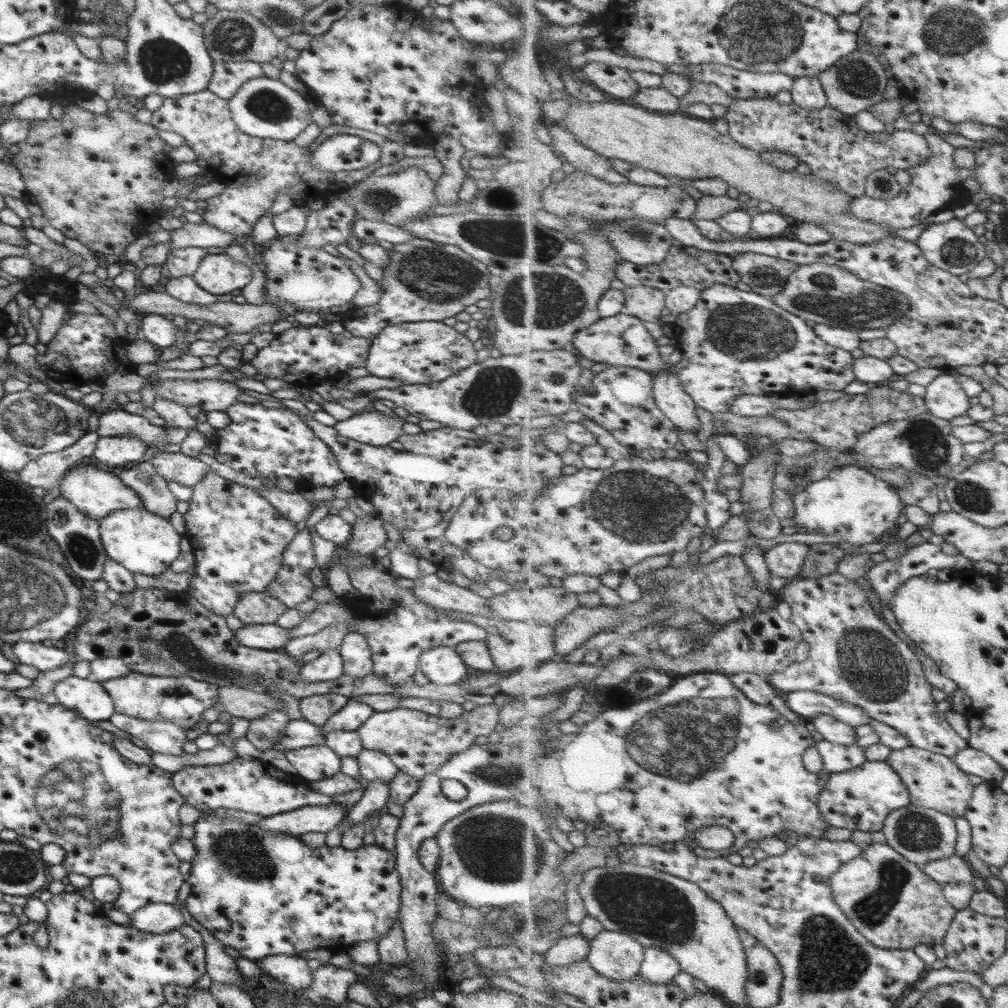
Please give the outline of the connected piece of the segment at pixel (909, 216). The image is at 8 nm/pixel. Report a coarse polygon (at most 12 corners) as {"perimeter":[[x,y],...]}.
{"perimeter":[[926,134],[932,155],[907,170],[911,182],[891,199],[867,195],[853,216],[911,228],[971,194],[959,182],[955,146]]}

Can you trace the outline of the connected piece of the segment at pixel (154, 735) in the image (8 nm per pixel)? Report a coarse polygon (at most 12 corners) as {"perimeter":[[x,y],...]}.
{"perimeter":[[114,712],[109,724],[149,752],[181,756],[185,730],[164,720]]}

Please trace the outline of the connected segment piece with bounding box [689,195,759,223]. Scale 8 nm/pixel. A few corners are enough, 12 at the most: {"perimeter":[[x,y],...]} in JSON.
{"perimeter":[[705,196],[697,202],[694,223],[717,220],[733,210],[755,208],[759,200]]}

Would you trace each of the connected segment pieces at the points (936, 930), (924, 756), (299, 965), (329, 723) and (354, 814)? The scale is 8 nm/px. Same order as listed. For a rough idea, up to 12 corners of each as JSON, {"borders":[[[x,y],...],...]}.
{"borders":[[[887,842],[830,878],[875,946],[943,944],[958,909]],[[911,745],[886,761],[911,805],[955,818],[976,786],[952,758]],[[270,954],[255,960],[267,975],[294,989],[313,980],[306,960]],[[348,700],[322,724],[321,735],[356,731],[374,710]],[[365,782],[361,798],[347,814],[361,823],[388,801],[388,783]]]}

